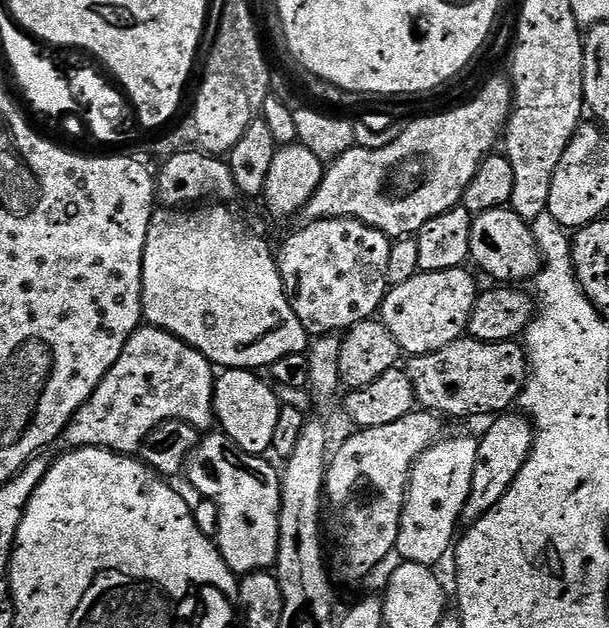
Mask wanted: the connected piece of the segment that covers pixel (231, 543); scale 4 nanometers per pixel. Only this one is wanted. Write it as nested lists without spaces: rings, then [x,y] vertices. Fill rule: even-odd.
[[[216,434],[198,443],[197,449],[189,456],[184,475],[198,497],[215,502],[219,510],[219,526],[215,543],[221,550],[221,557],[227,566],[238,574],[264,572],[272,569],[277,562],[279,550],[279,514],[281,513],[281,472],[268,464],[265,456],[252,456],[243,451],[230,436]]]

